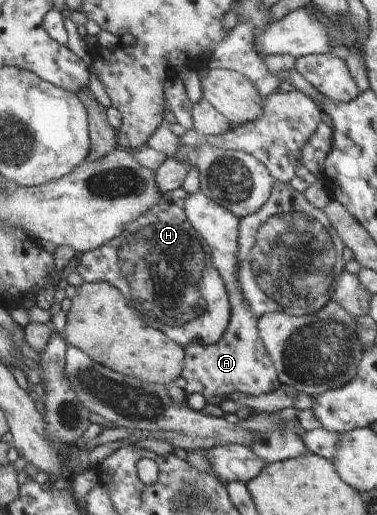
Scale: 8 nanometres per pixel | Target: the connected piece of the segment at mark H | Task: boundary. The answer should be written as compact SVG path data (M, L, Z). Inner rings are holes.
M182 187L164 193L156 206L128 224L117 238L78 255L76 273L84 282L102 281L115 286L121 295L132 301L139 319L162 331L181 347L191 344L208 346L223 337L231 319L231 310L225 282L212 263L211 247L198 235L185 215L184 201L187 196Z

